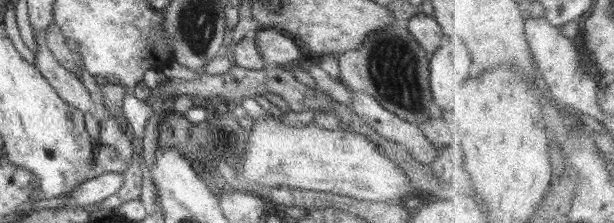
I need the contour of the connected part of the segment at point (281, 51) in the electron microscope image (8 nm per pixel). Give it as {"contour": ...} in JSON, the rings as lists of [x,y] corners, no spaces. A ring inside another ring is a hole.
{"contour":[[[259,28],[252,33],[252,37],[255,38],[258,51],[267,65],[279,67],[287,62],[295,62],[295,60],[303,61],[303,54],[295,41],[274,29]]]}

